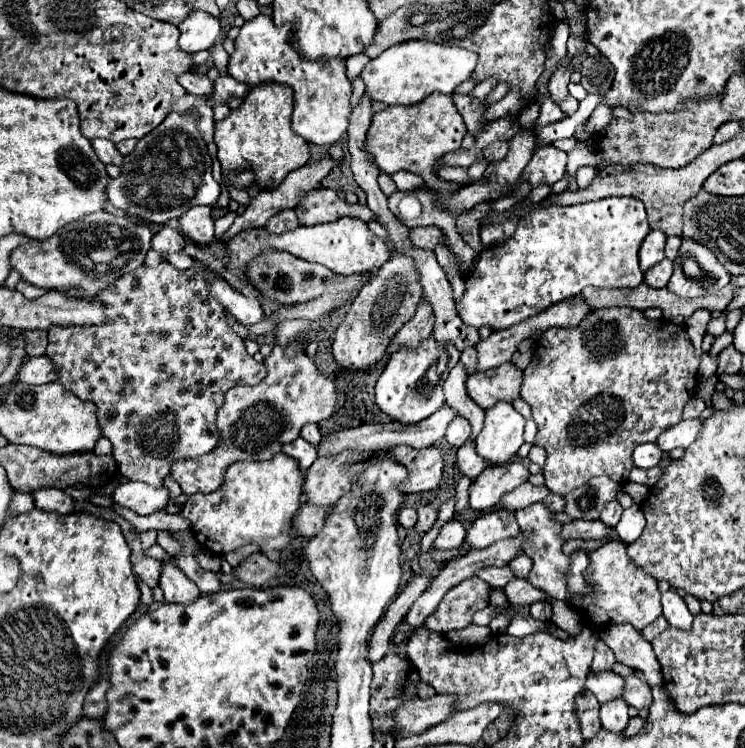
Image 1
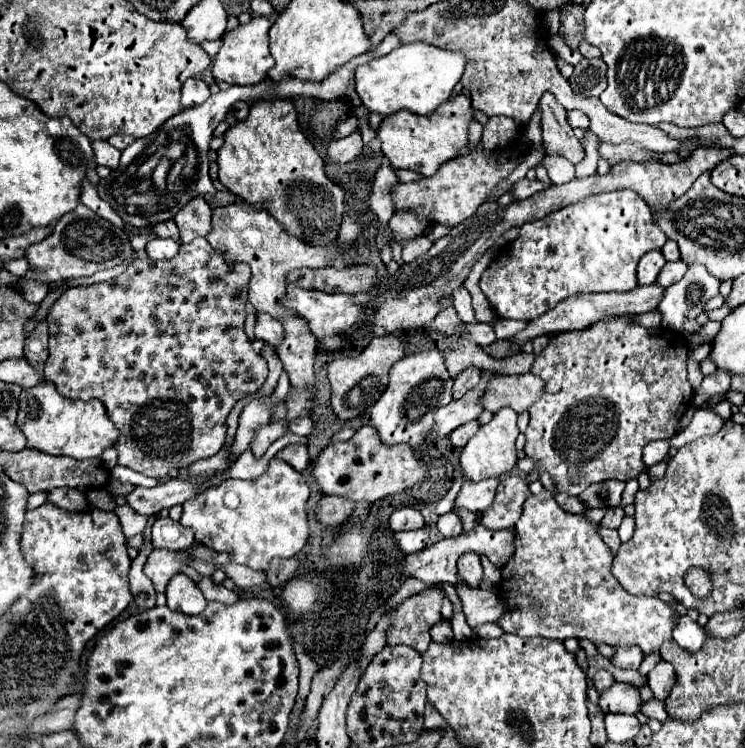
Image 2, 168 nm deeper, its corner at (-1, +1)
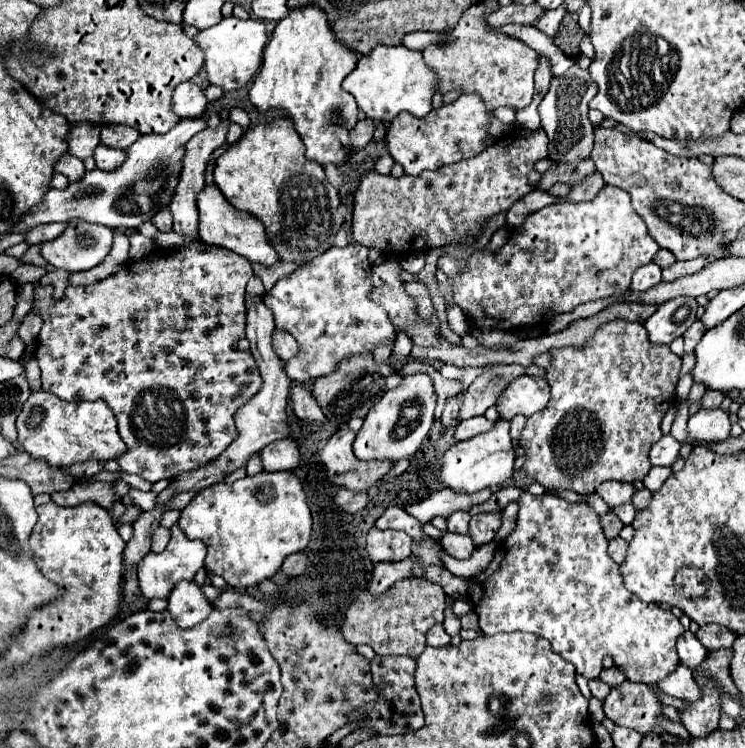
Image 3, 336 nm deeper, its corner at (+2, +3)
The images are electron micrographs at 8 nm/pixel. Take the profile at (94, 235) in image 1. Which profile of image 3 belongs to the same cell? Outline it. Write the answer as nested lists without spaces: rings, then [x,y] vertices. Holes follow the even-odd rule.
[[[71,221],[67,231],[41,245],[41,255],[57,269],[87,271],[99,265],[113,245],[113,233],[105,225]]]

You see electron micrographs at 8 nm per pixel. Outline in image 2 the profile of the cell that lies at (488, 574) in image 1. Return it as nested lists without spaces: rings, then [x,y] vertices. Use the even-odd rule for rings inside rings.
[[[464,553],[458,559],[458,575],[462,575],[462,581],[468,587],[472,587],[472,589],[480,587],[480,581],[482,581],[482,575],[484,575],[480,557],[476,553]]]

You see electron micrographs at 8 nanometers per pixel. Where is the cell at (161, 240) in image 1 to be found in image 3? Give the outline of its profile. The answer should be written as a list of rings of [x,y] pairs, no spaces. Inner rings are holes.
[[[159,209],[159,213],[155,213],[155,217],[151,219],[151,223],[159,231],[171,231],[171,221],[173,221],[173,217],[171,217],[169,209]]]

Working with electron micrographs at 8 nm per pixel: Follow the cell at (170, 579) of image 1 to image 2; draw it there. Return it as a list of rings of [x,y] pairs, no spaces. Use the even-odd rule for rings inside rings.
[[[182,573],[170,579],[170,583],[166,585],[166,597],[168,597],[168,607],[172,611],[180,611],[186,615],[198,615],[206,607],[206,599],[198,589],[198,585]]]

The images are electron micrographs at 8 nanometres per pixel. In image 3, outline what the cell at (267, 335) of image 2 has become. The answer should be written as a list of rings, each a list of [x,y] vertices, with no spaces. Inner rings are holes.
[[[275,329],[273,341],[275,341],[275,353],[277,353],[283,361],[289,361],[291,357],[295,357],[295,355],[299,353],[297,341],[295,341],[291,335],[287,335],[287,333],[279,331],[279,329]]]

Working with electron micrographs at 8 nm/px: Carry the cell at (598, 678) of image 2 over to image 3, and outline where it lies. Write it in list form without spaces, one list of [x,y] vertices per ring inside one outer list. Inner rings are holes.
[[[591,679],[591,681],[589,681],[589,687],[591,687],[593,697],[595,697],[595,699],[599,699],[599,701],[603,701],[603,699],[607,697],[607,693],[611,691],[611,687],[609,687],[609,685],[605,685],[601,679]]]

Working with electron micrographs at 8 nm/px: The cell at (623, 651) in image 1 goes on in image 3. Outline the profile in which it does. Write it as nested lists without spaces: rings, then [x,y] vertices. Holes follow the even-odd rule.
[[[611,667],[611,669],[603,669],[601,675],[599,675],[599,679],[603,683],[607,683],[609,687],[617,687],[617,685],[621,685],[625,681],[625,675],[617,667]]]

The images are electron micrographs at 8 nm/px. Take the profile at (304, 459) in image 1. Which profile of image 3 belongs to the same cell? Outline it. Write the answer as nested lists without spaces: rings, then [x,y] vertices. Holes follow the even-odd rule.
[[[291,437],[279,439],[261,451],[263,471],[291,471],[299,465],[299,449]]]

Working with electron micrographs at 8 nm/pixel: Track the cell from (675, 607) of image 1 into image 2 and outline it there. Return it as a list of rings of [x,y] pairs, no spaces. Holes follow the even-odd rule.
[[[682,613],[674,627],[674,641],[688,651],[696,651],[704,643],[704,629],[686,613]]]

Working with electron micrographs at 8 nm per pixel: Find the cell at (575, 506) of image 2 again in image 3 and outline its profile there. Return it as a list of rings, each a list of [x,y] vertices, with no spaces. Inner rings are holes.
[[[593,493],[593,495],[589,495],[587,497],[587,505],[591,507],[591,509],[595,509],[599,515],[603,515],[603,513],[609,513],[611,509],[609,509],[609,505],[597,495],[597,493]]]

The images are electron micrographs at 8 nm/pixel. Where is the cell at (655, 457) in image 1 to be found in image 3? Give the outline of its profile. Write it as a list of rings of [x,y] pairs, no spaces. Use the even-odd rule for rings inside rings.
[[[663,435],[653,447],[651,447],[651,453],[649,453],[649,459],[651,459],[651,465],[659,465],[659,467],[671,467],[677,457],[679,457],[679,449],[681,449],[681,443],[677,439],[673,439],[673,435]]]

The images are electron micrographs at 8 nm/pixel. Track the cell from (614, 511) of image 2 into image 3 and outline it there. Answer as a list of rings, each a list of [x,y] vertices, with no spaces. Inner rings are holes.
[[[609,511],[609,513],[601,515],[601,527],[605,531],[605,537],[611,541],[619,535],[619,531],[623,529],[623,523],[617,519],[617,515],[613,511]]]

